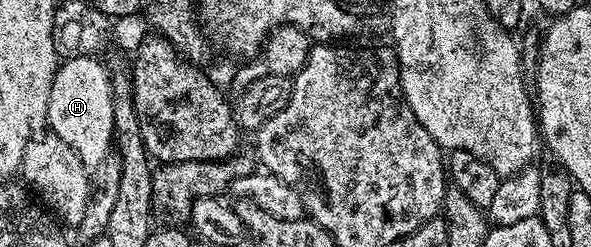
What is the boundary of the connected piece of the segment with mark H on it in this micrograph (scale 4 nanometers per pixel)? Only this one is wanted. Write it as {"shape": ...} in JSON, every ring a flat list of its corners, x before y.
{"shape":[[95,56,64,60,57,67,54,82,50,86,47,127,77,152,88,170,95,170,114,148,112,77,109,69,104,69,102,61]]}

